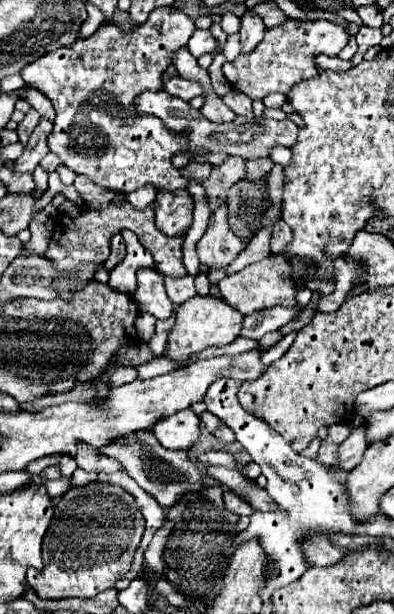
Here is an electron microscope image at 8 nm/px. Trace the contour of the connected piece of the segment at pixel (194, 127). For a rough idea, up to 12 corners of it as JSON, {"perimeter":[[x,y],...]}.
{"perimeter":[[141,93],[171,133],[187,133],[187,153],[255,159],[291,147],[291,119],[213,125],[187,101]]}

